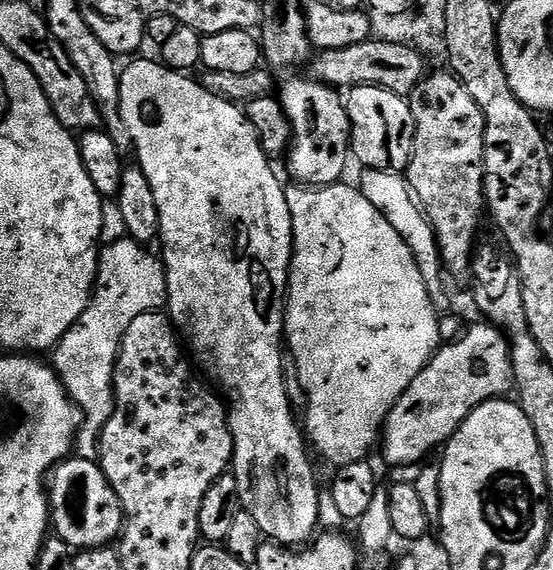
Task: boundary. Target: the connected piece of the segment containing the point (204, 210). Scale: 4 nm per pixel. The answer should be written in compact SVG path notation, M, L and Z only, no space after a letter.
M134 58L129 68L120 72L120 87L118 89L121 98L122 120L134 138L135 159L139 164L141 172L151 181L151 193L155 193L155 205L159 209L159 225L161 233L159 236L160 246L165 246L163 262L166 271L166 283L169 290L167 314L173 321L174 327L183 336L196 366L210 380L221 386L220 394L227 404L229 412L229 428L233 438L233 462L231 474L237 482L237 497L240 506L253 518L255 525L259 525L262 536L266 540L278 545L284 545L290 549L298 545L305 545L318 534L319 524L319 497L321 491L317 487L317 475L313 472L313 463L309 460L310 448L307 446L306 436L299 426L299 419L295 414L295 408L287 397L287 359L283 354L283 340L285 339L285 296L289 293L289 266L293 260L293 222L291 221L291 209L287 209L287 197L283 183L277 180L273 172L270 156L266 155L261 147L259 137L255 133L255 125L245 116L244 110L238 104L224 99L222 95L216 95L209 91L200 82L197 83L188 74L180 71L172 71L160 61L152 63L149 59Z

